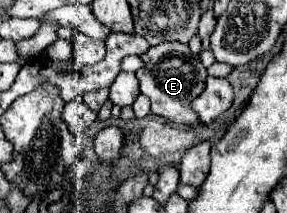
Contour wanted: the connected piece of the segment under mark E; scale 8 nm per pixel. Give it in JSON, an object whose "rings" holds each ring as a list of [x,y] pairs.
{"rings":[[[166,41],[150,47],[140,59],[144,61],[144,67],[136,71],[136,77],[140,81],[140,93],[152,101],[152,113],[174,123],[200,123],[198,115],[190,109],[190,101],[202,93],[206,81],[206,69],[200,57],[192,53],[186,43]]]}

